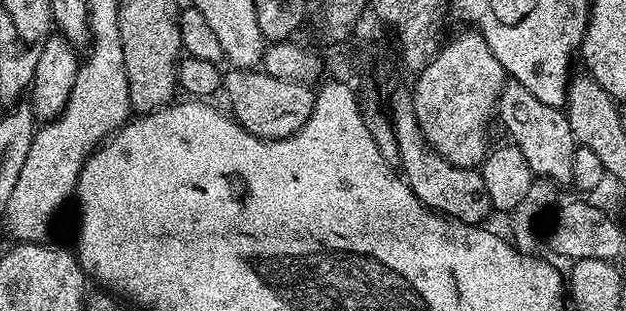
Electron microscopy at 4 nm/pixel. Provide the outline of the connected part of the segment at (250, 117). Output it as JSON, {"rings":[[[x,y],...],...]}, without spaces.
{"rings":[[[227,68],[224,94],[230,100],[229,112],[238,124],[260,139],[275,141],[296,135],[312,115],[315,90],[309,84],[290,81],[287,77],[268,75],[265,71]]]}

